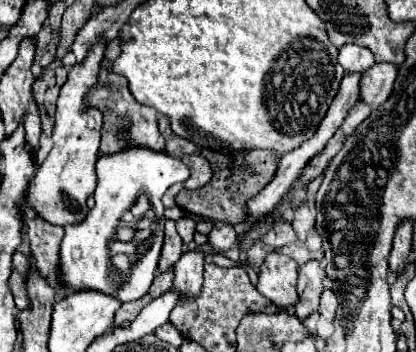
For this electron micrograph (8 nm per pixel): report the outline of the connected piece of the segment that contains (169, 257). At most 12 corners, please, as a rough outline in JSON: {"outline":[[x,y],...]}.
{"outline":[[166,220],[158,272],[168,272],[182,256],[184,244],[176,224]]}

